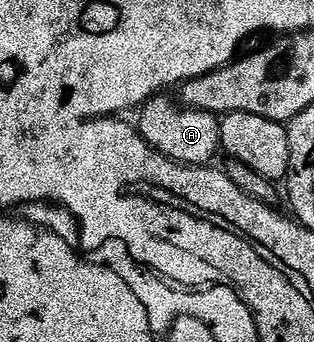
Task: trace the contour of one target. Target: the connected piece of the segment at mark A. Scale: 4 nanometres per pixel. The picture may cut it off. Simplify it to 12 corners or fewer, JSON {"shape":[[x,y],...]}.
{"shape":[[160,93],[138,108],[139,136],[186,167],[220,154],[220,116]]}

